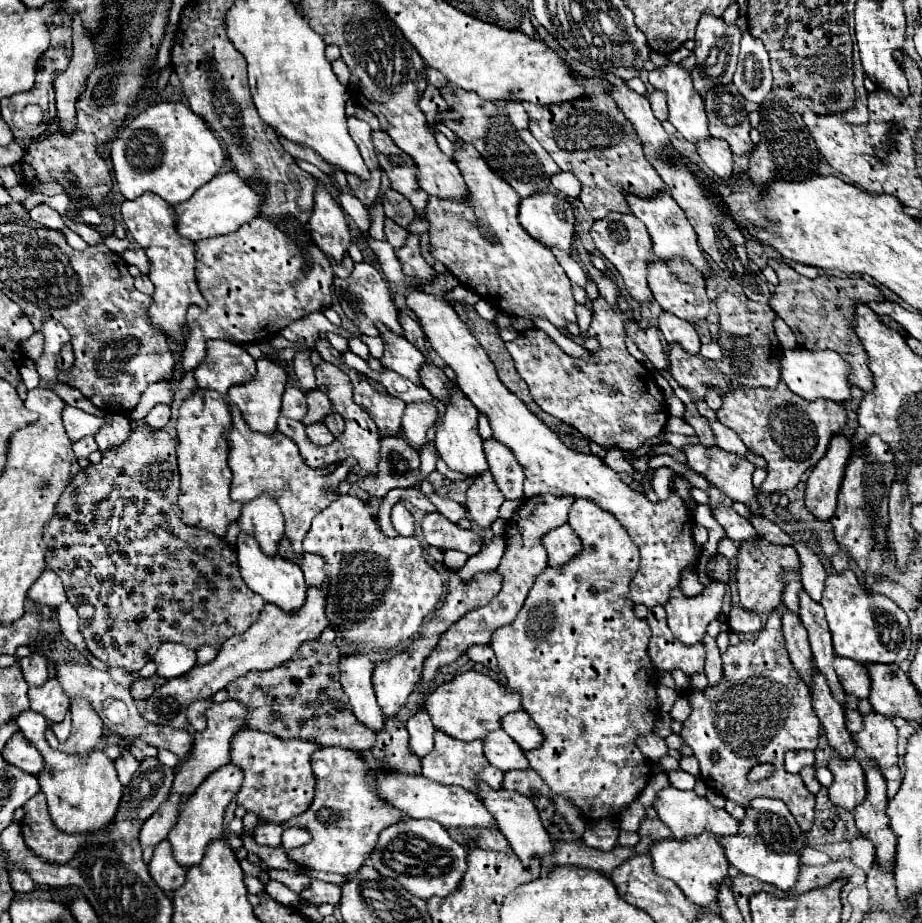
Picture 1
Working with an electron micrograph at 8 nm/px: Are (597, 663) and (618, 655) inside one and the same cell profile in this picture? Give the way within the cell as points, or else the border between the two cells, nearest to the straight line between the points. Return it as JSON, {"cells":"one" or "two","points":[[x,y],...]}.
{"cells":"one","points":[[607,658]]}

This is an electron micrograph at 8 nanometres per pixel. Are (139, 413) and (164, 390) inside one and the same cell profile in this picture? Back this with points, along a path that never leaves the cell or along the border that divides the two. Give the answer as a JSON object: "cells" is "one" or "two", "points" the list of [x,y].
{"cells":"one","points":[[150,399]]}

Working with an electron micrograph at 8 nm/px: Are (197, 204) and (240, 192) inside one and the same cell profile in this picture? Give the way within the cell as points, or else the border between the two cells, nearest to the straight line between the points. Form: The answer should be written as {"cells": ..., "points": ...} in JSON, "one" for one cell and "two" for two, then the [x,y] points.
{"cells":"one","points":[[219,202]]}

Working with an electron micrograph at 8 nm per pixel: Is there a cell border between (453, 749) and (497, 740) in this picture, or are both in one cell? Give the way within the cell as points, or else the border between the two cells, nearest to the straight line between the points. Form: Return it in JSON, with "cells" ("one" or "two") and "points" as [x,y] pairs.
{"cells":"two","points":[[481,740],[484,755],[490,762],[490,765],[504,772]]}

